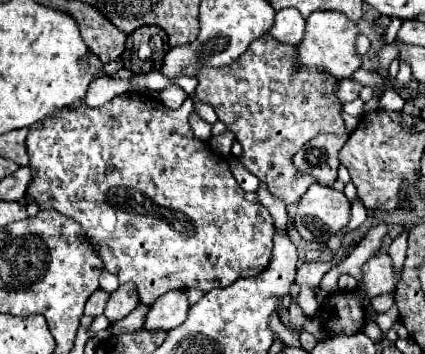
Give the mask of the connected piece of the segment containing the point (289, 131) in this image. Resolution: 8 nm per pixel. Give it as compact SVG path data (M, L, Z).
M265 35L253 41L239 61L223 69L203 69L195 89L197 99L211 105L219 121L223 121L243 145L243 165L285 205L297 203L307 187L316 183L312 175L297 173L291 165L291 157L301 145L319 133L349 135L339 115L341 103L335 97L337 79L325 77L315 69L293 71L295 57L295 47Z

